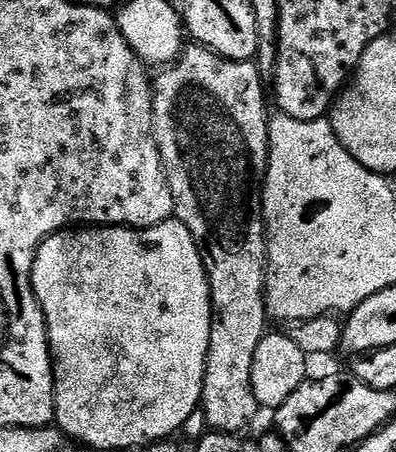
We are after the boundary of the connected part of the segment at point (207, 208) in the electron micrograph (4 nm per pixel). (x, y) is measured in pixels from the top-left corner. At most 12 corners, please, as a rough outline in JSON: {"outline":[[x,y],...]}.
{"outline":[[196,43],[152,78],[213,304],[200,408],[259,413],[267,85]]}

